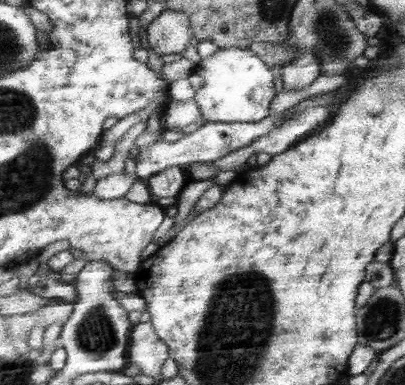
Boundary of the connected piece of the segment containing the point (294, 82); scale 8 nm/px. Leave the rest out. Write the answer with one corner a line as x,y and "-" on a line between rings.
314,54
297,57
282,68
282,82
287,90
300,90
311,86
324,75
321,61

